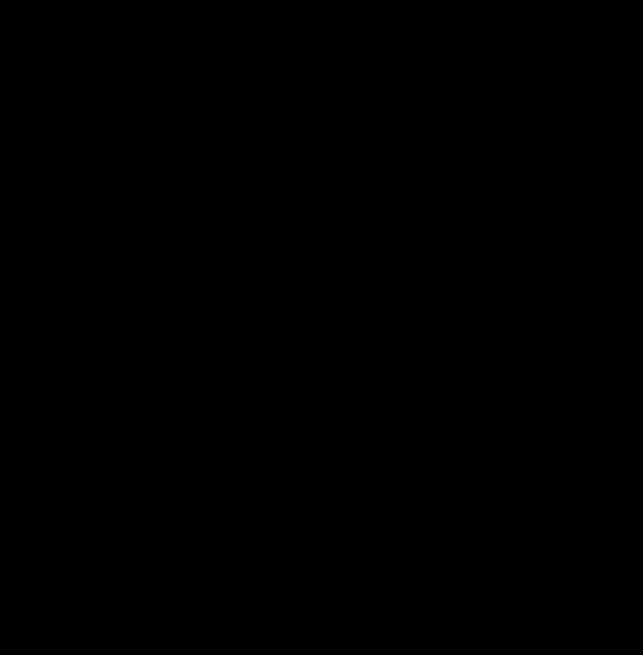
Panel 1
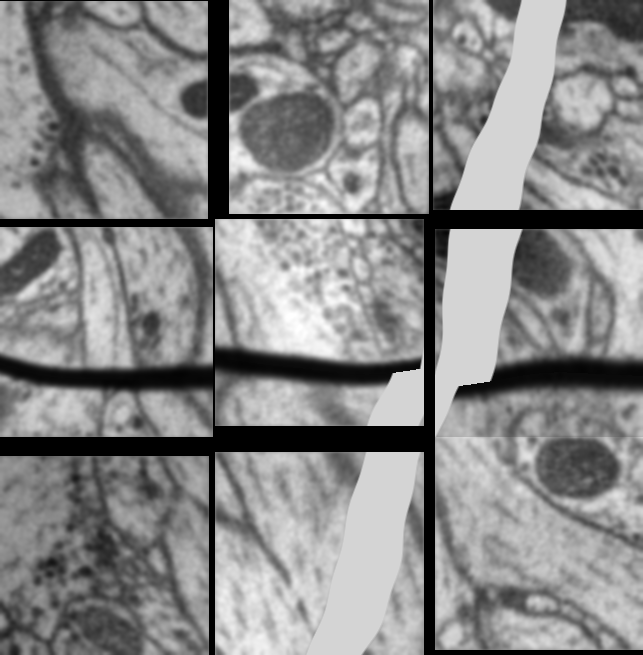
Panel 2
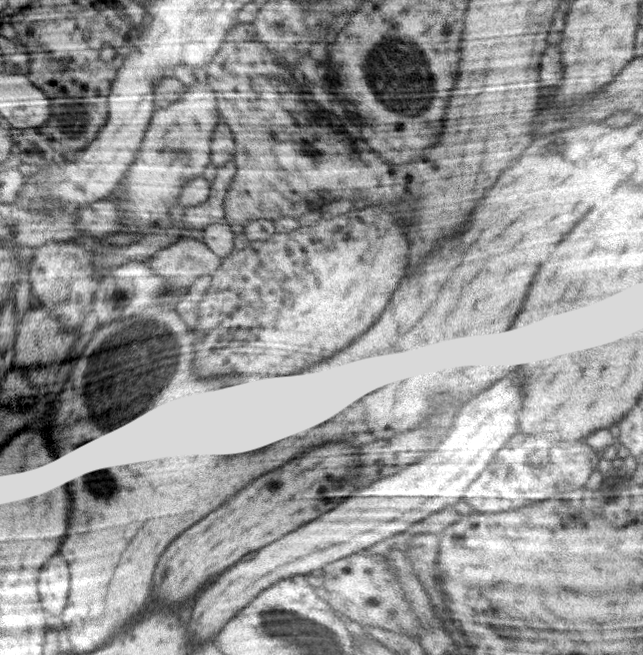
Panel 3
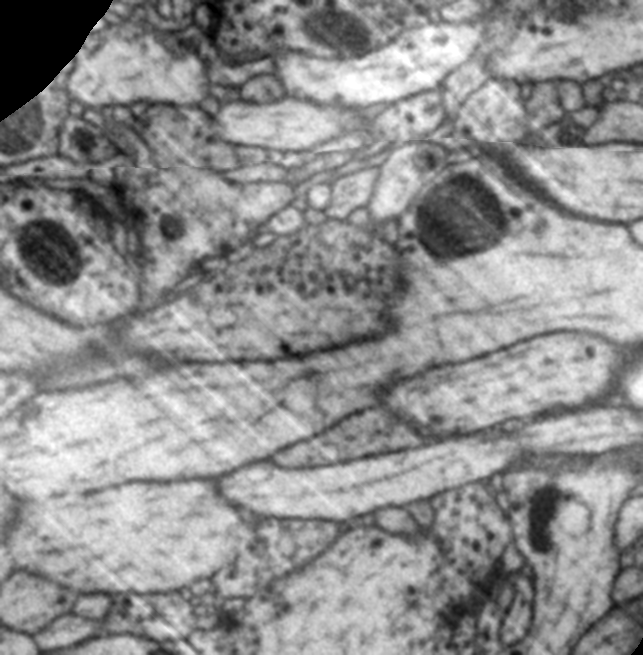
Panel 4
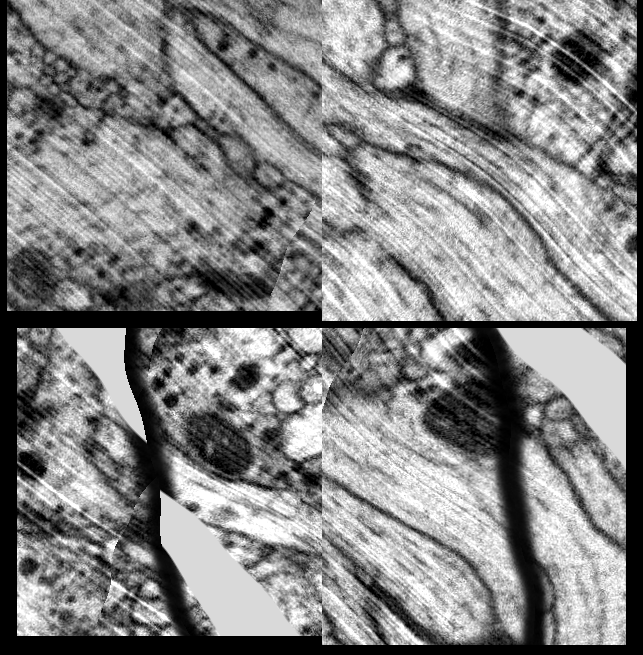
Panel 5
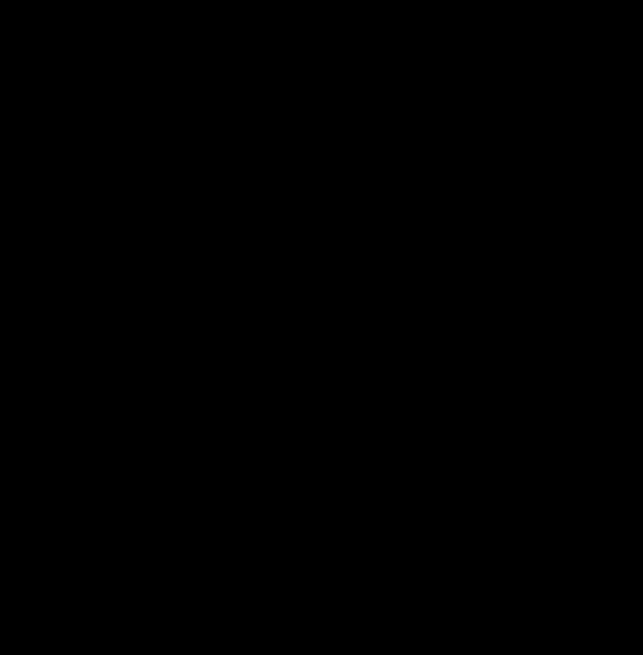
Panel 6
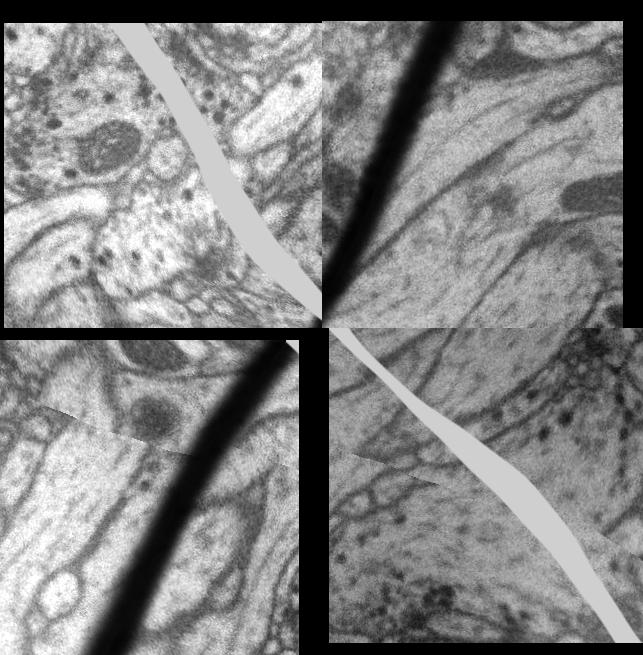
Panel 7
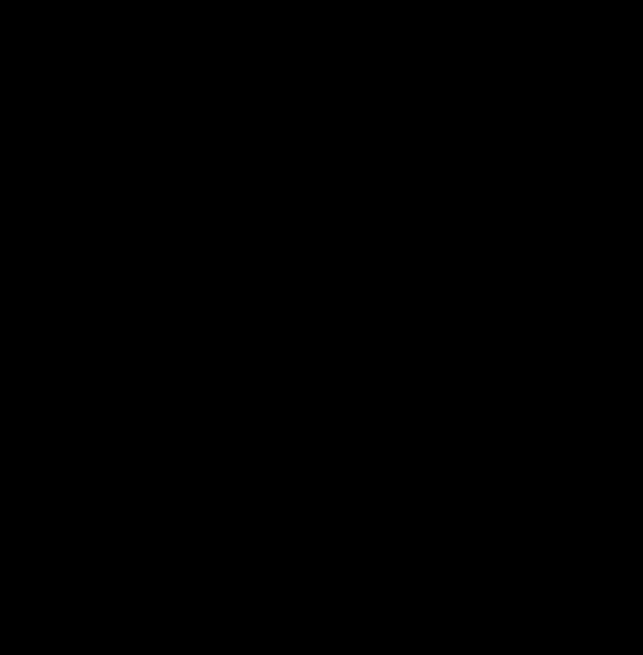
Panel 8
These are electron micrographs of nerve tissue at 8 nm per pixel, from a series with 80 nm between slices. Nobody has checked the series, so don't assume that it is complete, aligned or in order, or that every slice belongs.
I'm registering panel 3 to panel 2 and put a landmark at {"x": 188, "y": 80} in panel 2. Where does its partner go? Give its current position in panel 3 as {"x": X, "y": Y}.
{"x": 88, "y": 499}

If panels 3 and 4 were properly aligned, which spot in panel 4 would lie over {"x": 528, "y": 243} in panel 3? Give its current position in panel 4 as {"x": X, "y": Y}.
{"x": 121, "y": 462}

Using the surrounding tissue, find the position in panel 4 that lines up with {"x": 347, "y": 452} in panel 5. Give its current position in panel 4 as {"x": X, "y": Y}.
{"x": 417, "y": 340}

